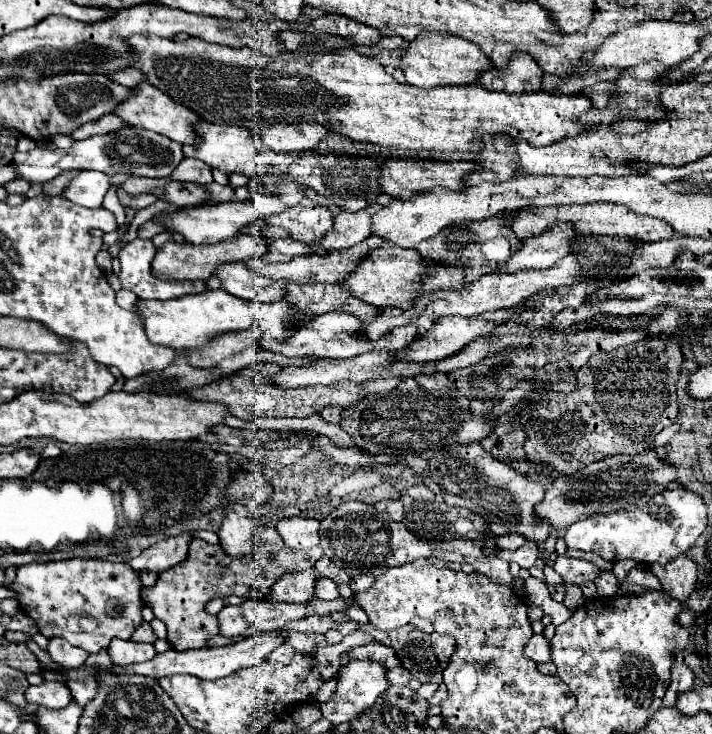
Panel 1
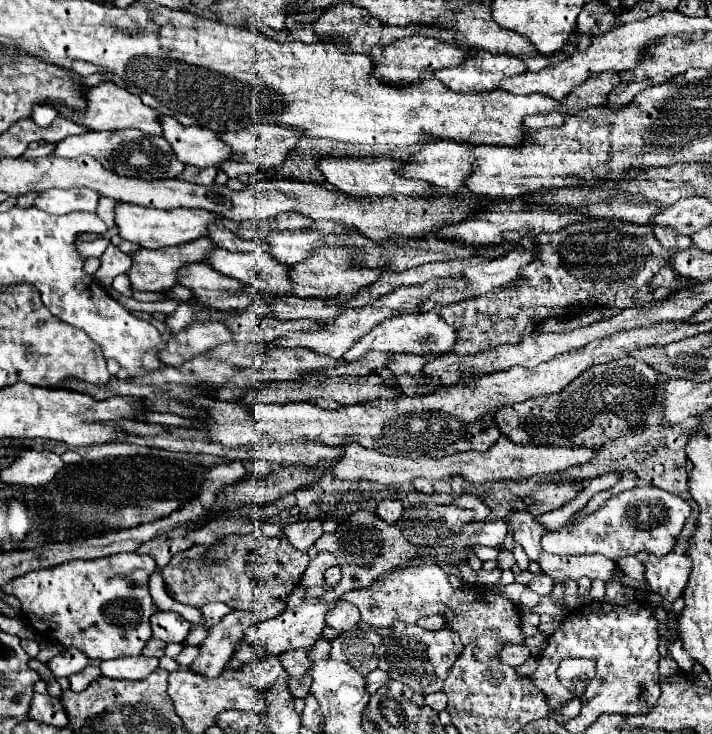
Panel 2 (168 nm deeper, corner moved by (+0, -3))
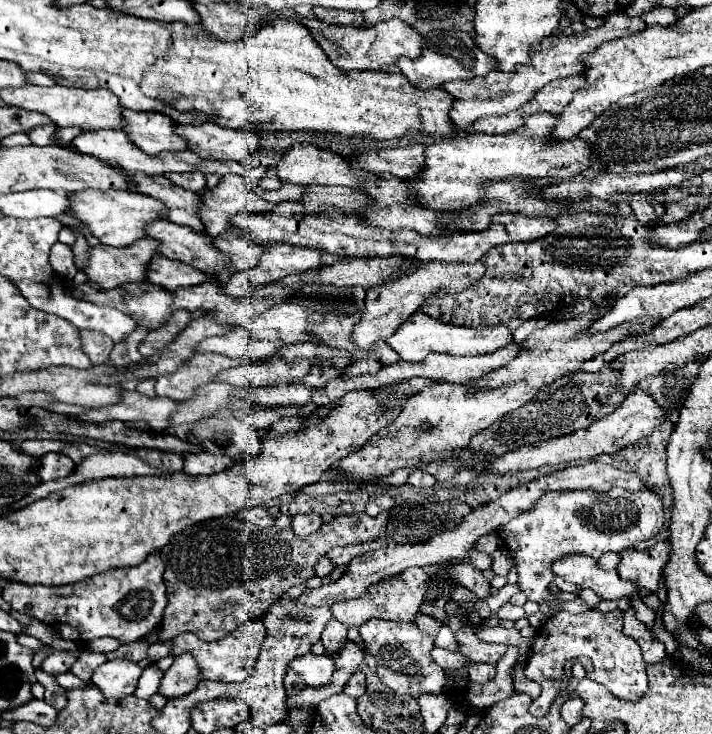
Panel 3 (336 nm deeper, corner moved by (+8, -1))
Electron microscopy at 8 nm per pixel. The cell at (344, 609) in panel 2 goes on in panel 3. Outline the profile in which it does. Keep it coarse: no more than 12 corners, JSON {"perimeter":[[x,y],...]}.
{"perimeter":[[337,619],[325,625],[321,643],[325,653],[337,657],[347,641],[347,627]]}

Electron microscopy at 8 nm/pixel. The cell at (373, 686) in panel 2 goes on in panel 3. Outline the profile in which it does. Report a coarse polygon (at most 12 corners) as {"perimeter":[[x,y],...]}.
{"perimeter":[[353,673],[343,691],[361,697],[367,689],[365,675]]}

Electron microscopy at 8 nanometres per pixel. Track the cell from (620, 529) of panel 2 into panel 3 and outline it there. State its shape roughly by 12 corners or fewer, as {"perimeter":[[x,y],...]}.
{"perimeter":[[553,491],[497,529],[529,601],[553,597],[551,567],[655,537],[649,491]]}

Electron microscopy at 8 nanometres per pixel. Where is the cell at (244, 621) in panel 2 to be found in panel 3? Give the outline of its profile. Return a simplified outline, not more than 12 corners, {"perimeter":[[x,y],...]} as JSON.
{"perimeter":[[177,657],[157,693],[167,699],[191,693],[201,677],[193,657]]}

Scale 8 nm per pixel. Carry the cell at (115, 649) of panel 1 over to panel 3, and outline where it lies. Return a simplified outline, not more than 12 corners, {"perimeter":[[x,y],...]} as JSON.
{"perimeter":[[115,659],[93,673],[91,683],[107,699],[137,689],[141,667]]}

